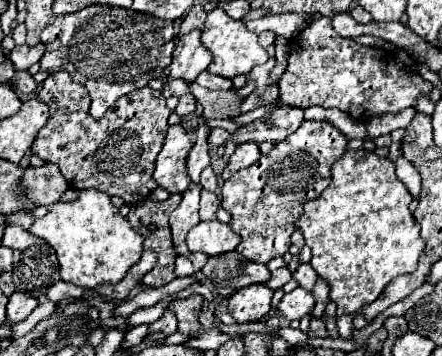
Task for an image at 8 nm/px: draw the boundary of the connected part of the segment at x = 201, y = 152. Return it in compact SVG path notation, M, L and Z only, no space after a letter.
M199 118L199 126L197 126L197 142L193 144L191 152L187 154L187 174L189 174L191 182L199 182L199 174L203 172L203 168L209 166L207 134L209 134L209 128L205 126L205 120Z

